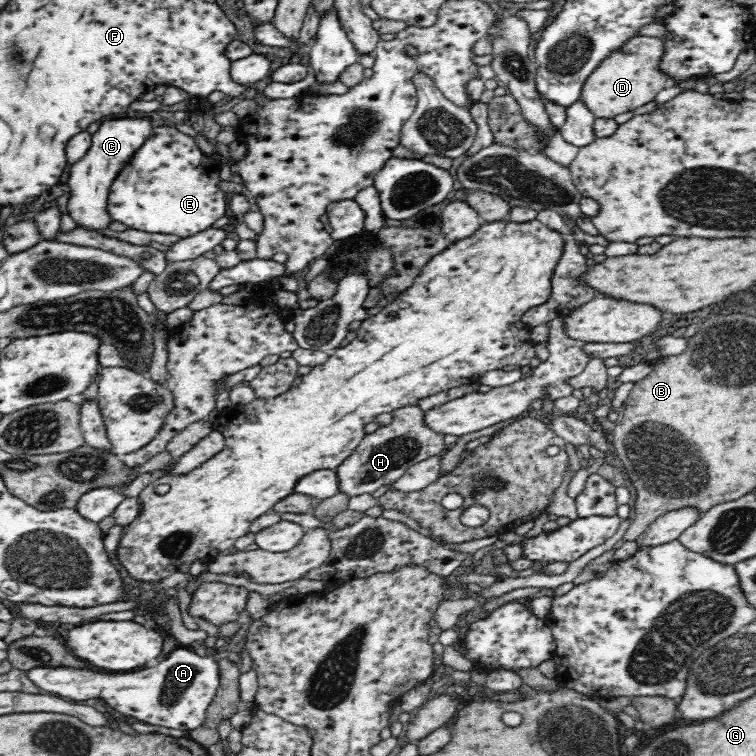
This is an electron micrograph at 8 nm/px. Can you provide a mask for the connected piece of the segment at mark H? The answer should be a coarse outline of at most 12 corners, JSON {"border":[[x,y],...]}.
{"border":[[415,404],[366,433],[335,468],[340,493],[372,495],[448,447]]}

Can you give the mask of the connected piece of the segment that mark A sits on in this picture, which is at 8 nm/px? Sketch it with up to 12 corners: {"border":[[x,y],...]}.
{"border":[[180,645],[154,668],[25,672],[44,693],[102,699],[140,723],[206,723],[217,662]]}

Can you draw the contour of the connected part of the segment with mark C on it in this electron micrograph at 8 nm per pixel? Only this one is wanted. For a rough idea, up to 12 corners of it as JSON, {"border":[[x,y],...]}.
{"border":[[145,117],[102,120],[71,163],[68,214],[106,229],[112,181],[150,138]]}

